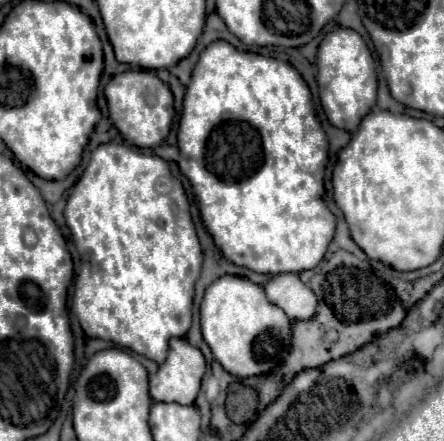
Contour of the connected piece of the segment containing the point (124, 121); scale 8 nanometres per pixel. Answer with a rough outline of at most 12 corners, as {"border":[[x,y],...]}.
{"border":[[148,70],[116,74],[108,114],[138,148],[170,132],[174,96]]}

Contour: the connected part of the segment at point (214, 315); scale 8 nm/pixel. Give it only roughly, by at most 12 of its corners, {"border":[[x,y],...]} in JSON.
{"border":[[220,276],[200,306],[202,336],[230,374],[282,364],[290,320],[264,288]]}

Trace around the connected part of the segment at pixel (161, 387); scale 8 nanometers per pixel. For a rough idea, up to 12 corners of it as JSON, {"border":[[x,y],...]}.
{"border":[[172,338],[152,400],[194,404],[206,360]]}

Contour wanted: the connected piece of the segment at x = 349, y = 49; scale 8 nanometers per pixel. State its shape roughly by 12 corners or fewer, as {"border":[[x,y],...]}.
{"border":[[362,36],[318,46],[318,94],[332,126],[354,132],[376,102]]}

